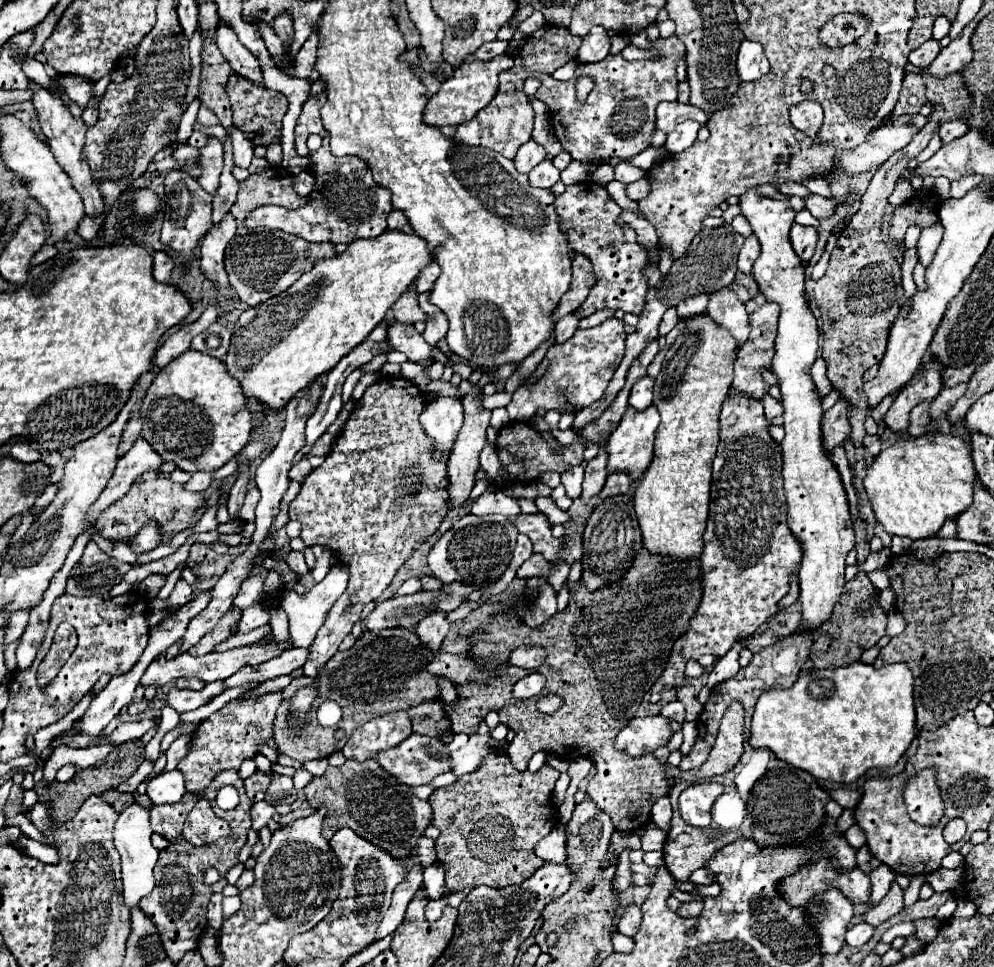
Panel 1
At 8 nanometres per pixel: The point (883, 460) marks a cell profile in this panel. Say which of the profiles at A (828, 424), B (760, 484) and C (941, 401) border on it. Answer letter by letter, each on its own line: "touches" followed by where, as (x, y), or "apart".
A: apart
B: apart
C: touches (944, 432)

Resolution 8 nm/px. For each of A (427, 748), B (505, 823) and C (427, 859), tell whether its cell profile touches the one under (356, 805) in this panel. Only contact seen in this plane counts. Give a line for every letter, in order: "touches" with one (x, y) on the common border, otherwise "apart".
A: touches (389, 774)
B: touches (431, 810)
C: touches (415, 845)

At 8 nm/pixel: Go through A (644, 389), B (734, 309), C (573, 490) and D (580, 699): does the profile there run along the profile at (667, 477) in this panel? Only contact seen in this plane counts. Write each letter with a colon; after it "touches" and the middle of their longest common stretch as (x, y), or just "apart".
A: touches (652, 391)
B: touches (723, 328)
C: apart
D: touches (668, 556)

